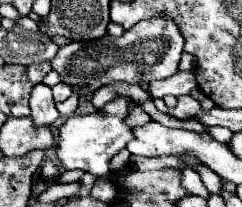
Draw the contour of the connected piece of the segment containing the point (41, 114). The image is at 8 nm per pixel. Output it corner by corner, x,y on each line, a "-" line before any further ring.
38,83
32,89
32,97
30,97
30,109
32,109
32,119
34,125
52,125
58,119
58,109
54,105
52,99
52,87

